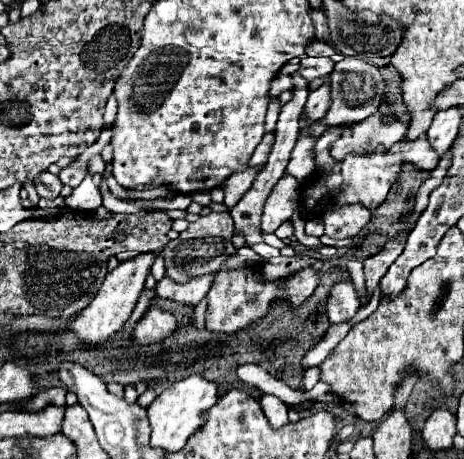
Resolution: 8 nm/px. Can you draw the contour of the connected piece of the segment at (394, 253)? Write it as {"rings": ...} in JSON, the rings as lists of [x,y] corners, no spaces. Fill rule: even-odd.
{"rings":[[[397,238],[387,242],[387,248],[383,248],[383,252],[371,256],[369,260],[365,260],[365,284],[367,284],[367,296],[371,296],[371,292],[375,290],[377,282],[383,278],[383,274],[387,272],[387,268],[395,262],[395,258],[399,256],[399,252],[403,252],[403,244],[405,238]]]}

